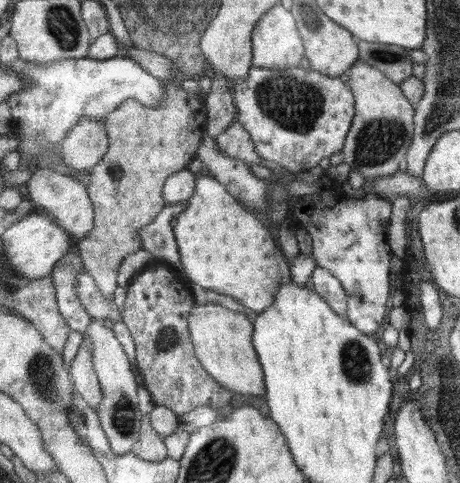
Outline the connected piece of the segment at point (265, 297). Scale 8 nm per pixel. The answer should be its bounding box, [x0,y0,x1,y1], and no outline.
[176,174,291,316]

